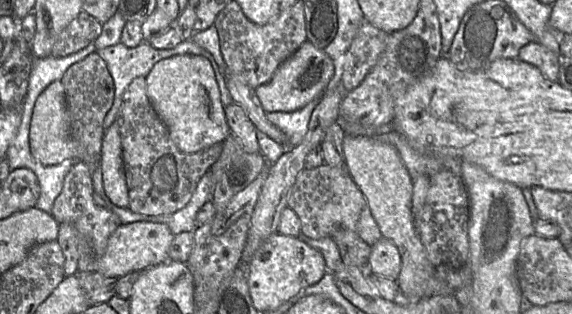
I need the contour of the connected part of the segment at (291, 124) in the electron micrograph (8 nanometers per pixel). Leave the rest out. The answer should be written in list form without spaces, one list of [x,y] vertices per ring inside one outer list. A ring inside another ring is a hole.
[[[318,96],[303,108],[293,112],[266,113],[267,120],[287,136],[288,148],[294,148],[302,142],[307,133],[312,112],[320,99],[321,96]]]

